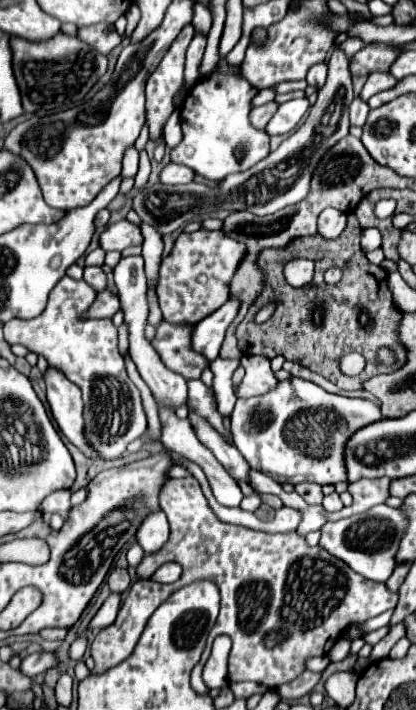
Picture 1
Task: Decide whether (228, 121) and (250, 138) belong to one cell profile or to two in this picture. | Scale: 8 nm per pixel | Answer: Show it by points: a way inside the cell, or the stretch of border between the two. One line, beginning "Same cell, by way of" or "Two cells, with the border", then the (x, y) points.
Same cell, by way of (239, 131)

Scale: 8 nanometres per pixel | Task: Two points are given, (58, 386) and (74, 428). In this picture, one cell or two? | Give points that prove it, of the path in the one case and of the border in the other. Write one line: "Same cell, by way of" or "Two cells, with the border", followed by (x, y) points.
Same cell, by way of (66, 404), (70, 425)

